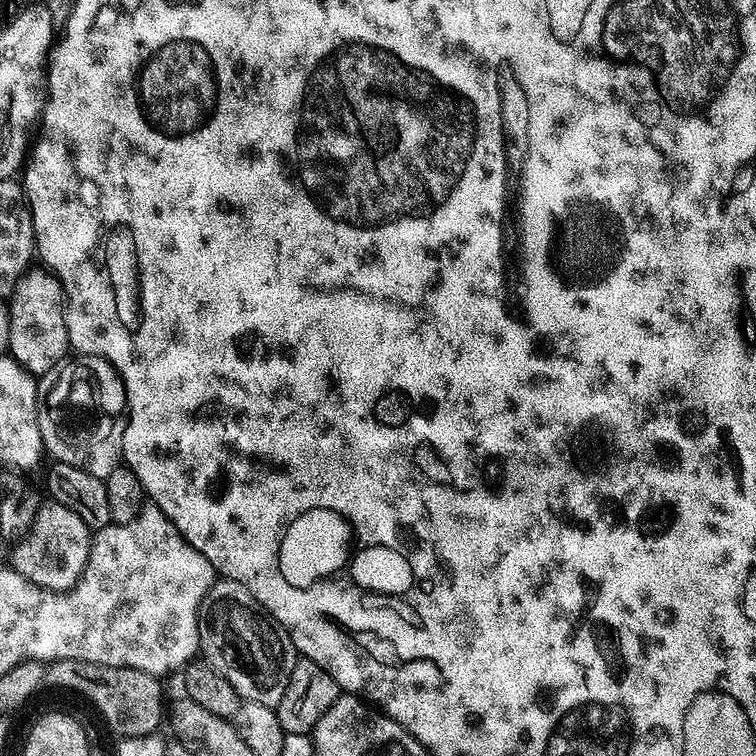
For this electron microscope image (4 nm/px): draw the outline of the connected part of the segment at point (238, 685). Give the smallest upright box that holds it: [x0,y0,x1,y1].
[198,578,298,708]

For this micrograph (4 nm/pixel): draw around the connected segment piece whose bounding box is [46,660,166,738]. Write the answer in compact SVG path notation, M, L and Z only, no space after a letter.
M53 660L47 665L46 680L56 688L69 688L72 692L81 692L94 707L100 711L100 716L117 732L117 737L150 735L160 727L160 719L165 719L166 704L164 708L164 692L160 689L161 681L148 672L134 670L133 668L119 668L118 666L102 666L94 662L81 660Z

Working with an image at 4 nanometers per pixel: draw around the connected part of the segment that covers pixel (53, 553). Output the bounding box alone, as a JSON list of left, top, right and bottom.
[10,502,93,592]

